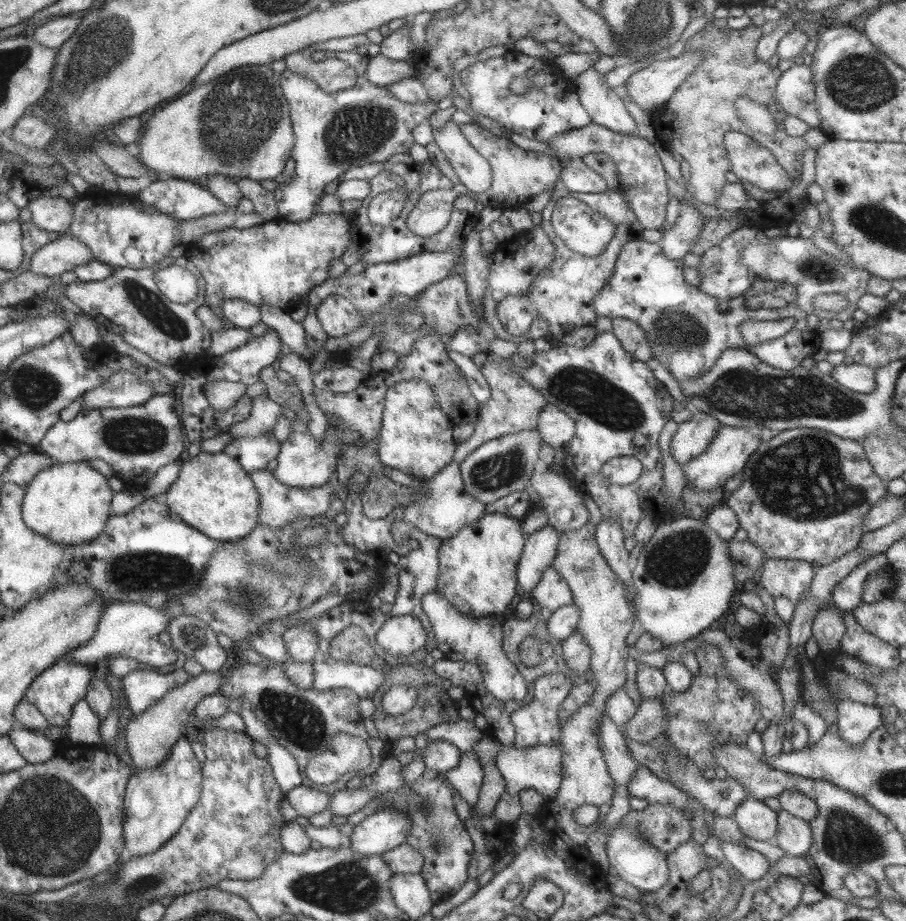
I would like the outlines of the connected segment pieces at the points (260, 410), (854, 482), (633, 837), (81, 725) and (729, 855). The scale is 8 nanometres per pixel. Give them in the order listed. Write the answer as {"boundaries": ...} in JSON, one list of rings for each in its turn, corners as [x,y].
{"boundaries":[[[[266,393],[257,395],[252,398],[252,414],[246,420],[235,423],[227,432],[234,439],[260,437],[261,435],[268,435],[269,432],[273,436],[274,425],[277,424],[276,420],[278,420],[278,416],[282,416],[282,407],[281,404],[274,402]]],[[[800,427],[780,431],[780,434],[776,434],[771,440],[761,442],[756,452],[748,459],[743,473],[744,482],[742,482],[738,490],[732,493],[725,504],[737,514],[741,528],[746,530],[750,542],[756,543],[762,549],[766,560],[772,558],[801,560],[812,563],[814,566],[827,565],[834,562],[836,559],[843,557],[845,554],[848,554],[848,552],[858,547],[860,538],[864,533],[863,524],[868,511],[874,504],[878,504],[880,500],[884,500],[886,494],[889,492],[886,484],[874,472],[861,443],[840,438],[836,436],[836,434],[831,434],[831,432],[822,429]]],[[[621,827],[614,833],[610,834],[607,839],[607,852],[610,865],[614,871],[618,872],[618,876],[632,884],[641,891],[656,892],[660,890],[669,880],[669,863],[667,855],[660,853],[660,850],[645,842],[631,827]]],[[[78,700],[72,708],[69,722],[69,739],[72,743],[93,744],[103,746],[100,735],[100,724],[103,720],[96,713],[89,710],[84,700]]],[[[723,841],[720,844],[720,849],[722,849],[726,860],[745,878],[746,882],[754,882],[764,878],[771,867],[764,854],[746,847],[744,844]]]]}

